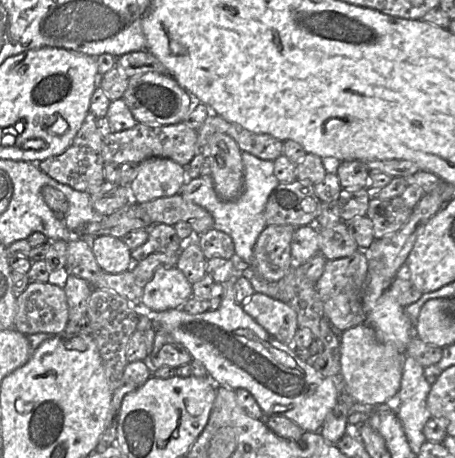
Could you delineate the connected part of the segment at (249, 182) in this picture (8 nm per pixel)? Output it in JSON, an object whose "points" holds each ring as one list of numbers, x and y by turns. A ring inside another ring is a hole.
{"points":[[244,151,241,157,244,166,244,185,236,199,229,201,220,199,215,192,211,175,192,179,183,185,180,194,210,212,214,219,213,228,228,234,234,242,235,255,251,266,254,246,267,226,265,207,268,198,280,182,274,175,274,161,260,159]]}

